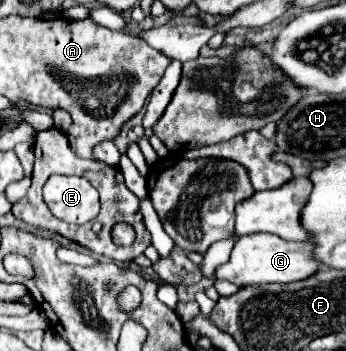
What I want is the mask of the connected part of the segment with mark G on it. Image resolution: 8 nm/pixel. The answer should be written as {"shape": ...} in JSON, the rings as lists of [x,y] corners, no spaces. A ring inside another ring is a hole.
{"shape":[[[254,233],[240,237],[232,249],[230,261],[216,269],[216,279],[228,279],[238,287],[248,283],[292,283],[312,277],[320,269],[320,263],[314,261],[314,245],[308,241],[284,241],[272,233]]]}

